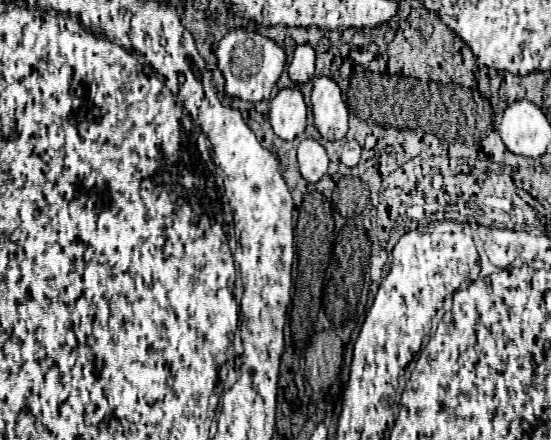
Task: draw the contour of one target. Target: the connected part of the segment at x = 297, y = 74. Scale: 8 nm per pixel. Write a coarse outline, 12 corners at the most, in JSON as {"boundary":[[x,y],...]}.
{"boundary":[[296,46],[288,66],[294,84],[314,76],[314,48]]}

